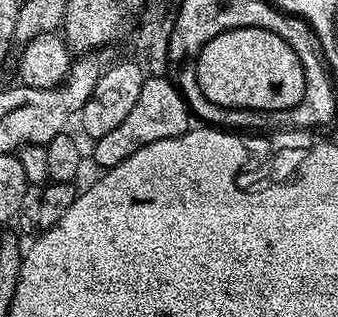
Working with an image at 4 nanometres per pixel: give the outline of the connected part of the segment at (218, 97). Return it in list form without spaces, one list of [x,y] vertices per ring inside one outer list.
[[[235,28],[207,40],[207,44],[195,55],[197,83],[212,105],[225,110],[267,110],[267,112],[291,109],[303,98],[303,64],[291,49],[291,44],[275,32],[263,28]]]

